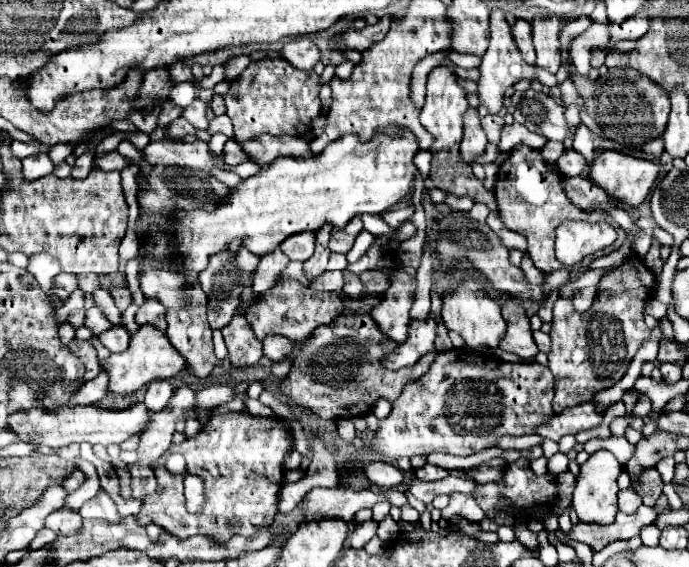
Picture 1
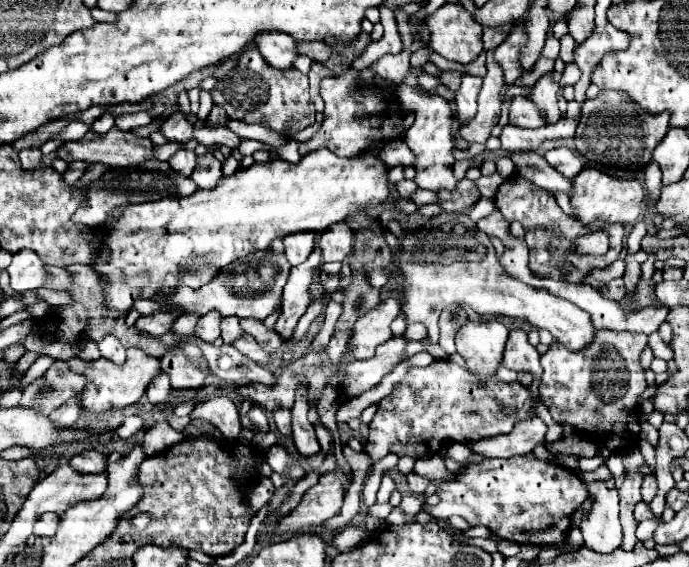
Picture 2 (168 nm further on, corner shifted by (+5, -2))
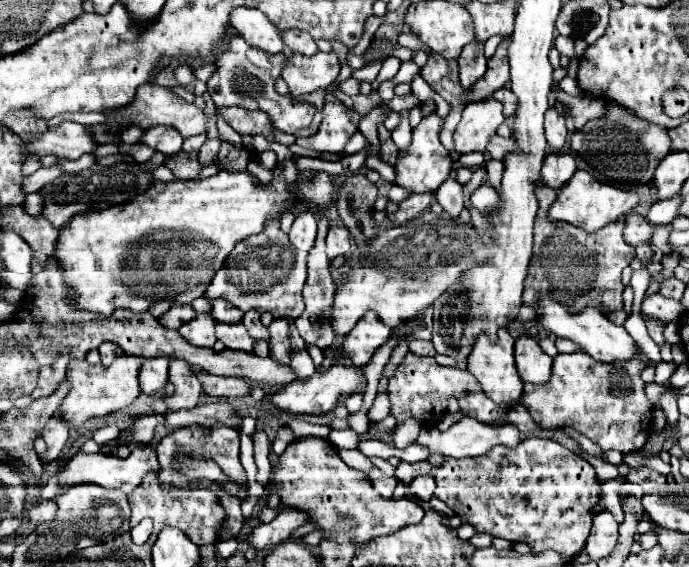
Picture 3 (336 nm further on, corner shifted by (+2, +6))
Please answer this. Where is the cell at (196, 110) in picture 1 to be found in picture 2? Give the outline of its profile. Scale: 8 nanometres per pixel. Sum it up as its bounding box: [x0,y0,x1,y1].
[161,113,193,145]

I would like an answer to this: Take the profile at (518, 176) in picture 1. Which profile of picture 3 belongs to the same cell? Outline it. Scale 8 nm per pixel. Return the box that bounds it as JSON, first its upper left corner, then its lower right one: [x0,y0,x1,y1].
[522,201,634,311]

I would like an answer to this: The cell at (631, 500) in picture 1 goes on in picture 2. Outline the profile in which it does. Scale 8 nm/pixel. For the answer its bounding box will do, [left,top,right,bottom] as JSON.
[633,501,654,523]

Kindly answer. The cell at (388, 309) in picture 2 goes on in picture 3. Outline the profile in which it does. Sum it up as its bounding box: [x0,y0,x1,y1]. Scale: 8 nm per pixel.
[342,313,392,363]

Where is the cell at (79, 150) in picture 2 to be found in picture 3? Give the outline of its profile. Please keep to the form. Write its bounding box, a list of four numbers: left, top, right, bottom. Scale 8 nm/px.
[26,123,98,159]

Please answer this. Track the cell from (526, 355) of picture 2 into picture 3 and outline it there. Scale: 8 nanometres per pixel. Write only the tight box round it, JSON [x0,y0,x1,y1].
[514,335,552,383]

